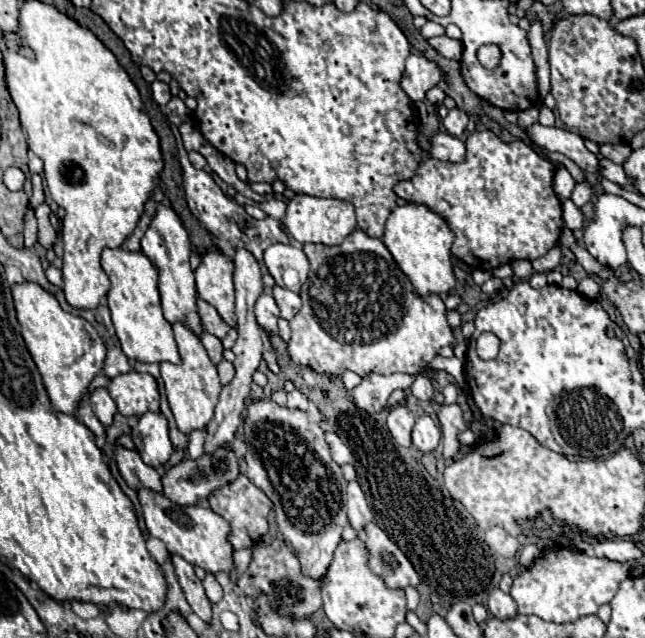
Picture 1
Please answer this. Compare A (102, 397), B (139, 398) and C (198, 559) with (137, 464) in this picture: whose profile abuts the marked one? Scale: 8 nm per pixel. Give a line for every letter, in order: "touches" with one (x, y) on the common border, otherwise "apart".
A: apart
B: apart
C: touches (151, 490)

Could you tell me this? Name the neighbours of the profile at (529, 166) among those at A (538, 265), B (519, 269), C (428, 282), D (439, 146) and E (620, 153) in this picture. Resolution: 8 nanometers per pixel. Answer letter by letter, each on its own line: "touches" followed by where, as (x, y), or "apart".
A: touches (545, 253)
B: touches (521, 259)
C: touches (450, 229)
D: touches (465, 150)
E: apart

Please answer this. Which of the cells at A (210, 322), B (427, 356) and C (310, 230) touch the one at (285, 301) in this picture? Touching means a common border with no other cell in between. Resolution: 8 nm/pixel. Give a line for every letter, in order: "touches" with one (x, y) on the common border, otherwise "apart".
A: apart
B: touches (299, 307)
C: apart

